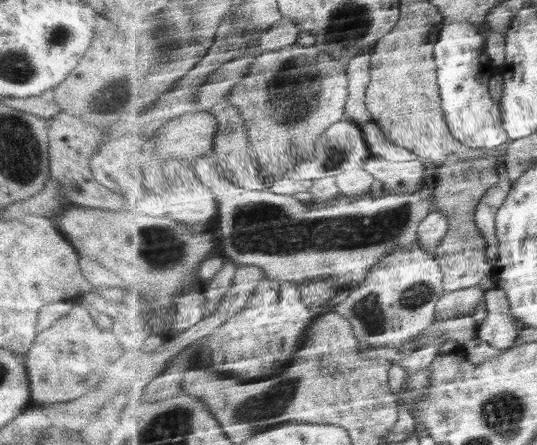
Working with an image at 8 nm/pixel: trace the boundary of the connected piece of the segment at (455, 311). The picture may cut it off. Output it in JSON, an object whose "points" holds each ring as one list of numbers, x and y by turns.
{"points":[[479,285,447,293,439,300,436,321,472,315,478,310,484,298,486,298,486,290]]}

